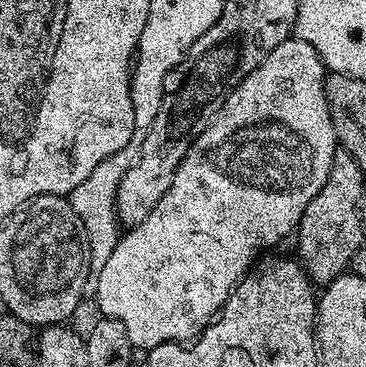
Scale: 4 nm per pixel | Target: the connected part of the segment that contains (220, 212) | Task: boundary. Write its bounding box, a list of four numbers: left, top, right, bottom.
[93,35,336,351]

